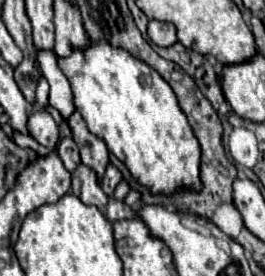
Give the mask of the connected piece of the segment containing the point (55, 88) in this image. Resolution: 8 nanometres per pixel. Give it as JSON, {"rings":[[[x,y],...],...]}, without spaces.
{"rings":[[[48,50],[40,52],[38,62],[40,62],[40,70],[42,70],[44,78],[50,84],[50,106],[54,106],[62,114],[62,118],[68,120],[74,112],[70,82],[66,80],[64,72],[58,68],[54,52],[48,52]]]}

